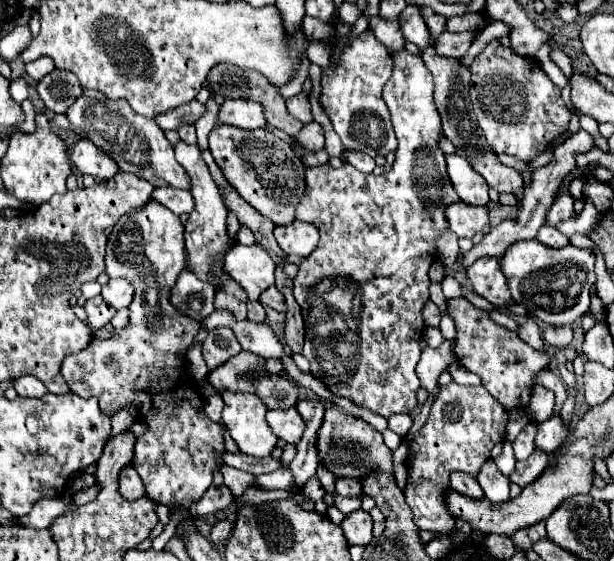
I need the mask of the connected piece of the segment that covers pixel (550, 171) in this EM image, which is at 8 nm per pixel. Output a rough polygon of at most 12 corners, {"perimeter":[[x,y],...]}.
{"perimeter":[[579,129],[531,173],[517,219],[493,227],[459,259],[501,257],[515,241],[535,239],[575,155],[595,147]]}

